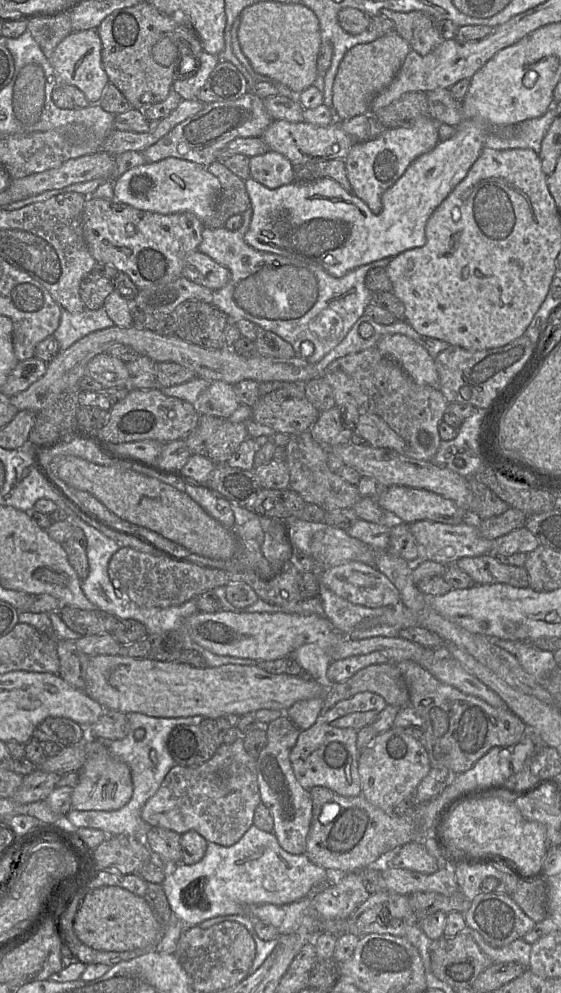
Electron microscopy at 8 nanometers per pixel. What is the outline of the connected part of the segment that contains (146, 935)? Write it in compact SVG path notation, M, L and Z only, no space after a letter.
M103 886L84 896L73 922L79 940L97 951L123 952L145 948L159 942L163 929L144 899L118 886Z

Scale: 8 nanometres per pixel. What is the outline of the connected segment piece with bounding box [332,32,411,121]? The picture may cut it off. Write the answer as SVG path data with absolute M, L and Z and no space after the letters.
M396 32L349 49L339 64L332 86L332 111L336 120L344 121L368 113L372 99L390 85L410 51L410 44Z

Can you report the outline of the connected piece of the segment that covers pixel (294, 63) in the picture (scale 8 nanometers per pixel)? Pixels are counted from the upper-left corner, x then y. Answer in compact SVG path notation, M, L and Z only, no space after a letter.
M260 1L246 7L239 18L238 39L253 69L289 88L295 95L313 86L318 77L317 58L321 45L319 21L309 8L293 3Z

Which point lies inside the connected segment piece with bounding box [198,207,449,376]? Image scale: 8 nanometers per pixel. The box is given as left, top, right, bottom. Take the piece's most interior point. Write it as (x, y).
(297, 299)

